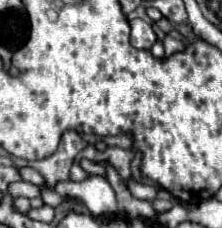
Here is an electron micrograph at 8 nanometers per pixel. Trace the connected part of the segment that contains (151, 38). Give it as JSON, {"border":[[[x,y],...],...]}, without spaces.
{"border":[[[135,18],[129,24],[131,24],[131,44],[135,48],[151,48],[157,42],[157,36],[149,22]]]}

